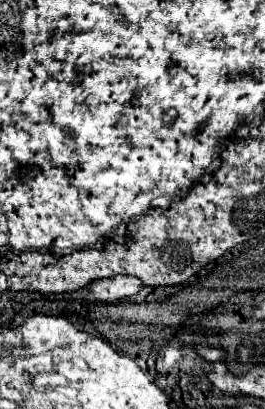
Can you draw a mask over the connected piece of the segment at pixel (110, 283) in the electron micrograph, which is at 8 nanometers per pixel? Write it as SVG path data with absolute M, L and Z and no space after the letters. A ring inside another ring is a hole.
M118 274L114 278L104 278L98 280L100 282L100 302L116 302L116 300L124 300L126 296L136 294L142 288L142 282L134 276L126 276L126 274Z

